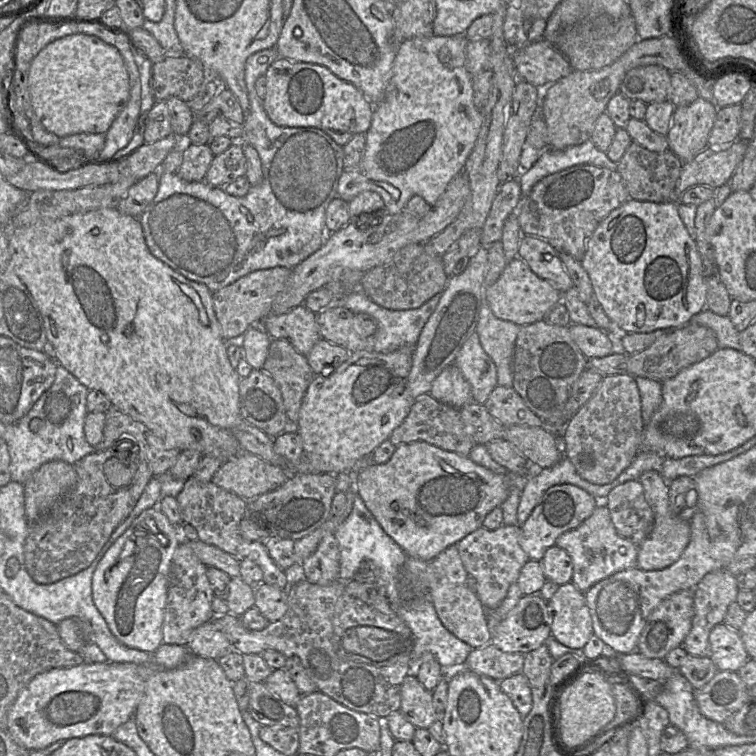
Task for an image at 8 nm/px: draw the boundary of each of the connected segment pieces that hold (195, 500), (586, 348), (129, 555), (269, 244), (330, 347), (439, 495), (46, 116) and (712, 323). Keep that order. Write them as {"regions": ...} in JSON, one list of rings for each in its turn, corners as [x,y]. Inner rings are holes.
{"regions":[[[[192,476],[185,480],[182,491],[175,498],[183,523],[190,524],[197,530],[198,540],[220,548],[238,561],[246,558],[255,561],[263,572],[262,583],[288,589],[291,573],[277,565],[263,542],[247,541],[240,534],[240,522],[245,516],[248,501],[218,487],[212,481],[202,483]]],[[[570,324],[568,327],[572,339],[587,359],[602,358],[613,353],[607,332],[580,324]]],[[[154,506],[152,508],[144,510],[137,518],[133,520],[131,525],[125,530],[125,532],[113,543],[113,545],[107,550],[103,558],[97,565],[92,577],[92,597],[93,602],[104,617],[108,624],[108,627],[112,634],[124,645],[135,648],[144,652],[154,652],[161,644],[163,644],[162,625],[164,621],[165,605],[167,601],[169,579],[171,572],[171,562],[174,556],[174,552],[178,545],[186,540],[180,530],[177,529],[178,525],[172,524],[165,514]],[[160,535],[164,535],[168,542],[166,545],[162,545],[159,541]]],[[[275,48],[264,49],[249,56],[245,63],[245,84],[250,106],[249,113],[246,115],[245,121],[243,123],[243,140],[240,142],[245,142],[252,145],[258,152],[262,163],[263,173],[263,179],[261,183],[256,186],[251,186],[245,196],[236,197],[226,193],[224,191],[224,188],[213,187],[207,184],[205,181],[187,182],[180,178],[178,174],[159,174],[158,192],[152,203],[139,217],[139,221],[143,228],[144,238],[151,254],[168,265],[174,271],[183,275],[188,280],[204,284],[212,293],[217,292],[218,290],[236,282],[241,277],[257,270],[269,269],[279,266],[293,269],[295,266],[300,264],[303,260],[317,251],[327,239],[328,230],[326,227],[325,214],[329,203],[334,198],[338,197],[337,187],[339,179],[344,171],[343,147],[338,145],[329,135],[327,135],[321,129],[314,127],[280,127],[275,125],[269,119],[263,108],[262,100],[259,99],[256,93],[255,83],[260,76],[265,75],[269,66],[279,57],[280,56]]],[[[320,339],[306,355],[313,373],[318,376],[330,375],[350,356],[345,348]]],[[[418,441],[407,444],[401,444],[396,447],[392,457],[384,464],[373,464],[355,475],[355,493],[357,493],[364,501],[368,510],[381,525],[383,530],[403,549],[407,556],[411,556],[423,561],[431,561],[442,551],[451,545],[457,545],[464,537],[482,527],[483,521],[488,513],[493,509],[500,507],[507,499],[511,488],[522,488],[526,481],[537,472],[537,467],[529,465],[529,469],[525,474],[515,474],[506,472],[505,474],[497,474],[491,470],[475,464],[469,457],[463,457],[457,453],[440,449],[426,442]]],[[[87,34],[65,36],[40,50],[31,61],[27,88],[38,120],[60,138],[107,133],[130,98],[129,75],[119,50]]],[[[708,309],[694,315],[690,322],[710,328],[716,335],[718,348],[741,351],[740,332],[734,327],[729,316],[720,316]]]]}

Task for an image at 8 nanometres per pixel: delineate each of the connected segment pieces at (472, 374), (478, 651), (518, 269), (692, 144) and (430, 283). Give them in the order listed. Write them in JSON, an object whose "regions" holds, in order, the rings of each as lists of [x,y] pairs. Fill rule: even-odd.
{"regions":[[[[476,332],[463,344],[454,364],[471,386],[472,401],[484,404],[498,385],[497,370],[482,348]]],[[[488,644],[482,648],[473,648],[468,655],[465,666],[477,674],[501,681],[521,673],[525,654],[506,653]]],[[[521,258],[508,262],[500,278],[485,290],[485,299],[494,315],[518,326],[543,320],[546,313],[562,301],[563,294],[539,278]]],[[[698,97],[689,105],[676,107],[667,134],[669,149],[683,162],[692,161],[708,148],[708,138],[718,107]]],[[[410,244],[400,249],[389,261],[365,272],[360,288],[379,306],[391,310],[410,310],[443,293],[448,280],[441,257],[428,254],[424,244]]]]}

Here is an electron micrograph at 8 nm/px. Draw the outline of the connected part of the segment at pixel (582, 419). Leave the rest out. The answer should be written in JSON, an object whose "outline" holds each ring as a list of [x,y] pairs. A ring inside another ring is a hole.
{"outline":[[[628,373],[605,376],[591,398],[564,427],[562,431],[563,456],[570,460],[577,473],[586,481],[597,485],[611,483],[631,465],[641,451],[643,428],[641,399],[635,377]]]}

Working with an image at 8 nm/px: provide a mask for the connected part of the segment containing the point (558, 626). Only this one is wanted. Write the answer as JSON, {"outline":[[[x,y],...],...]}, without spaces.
{"outline":[[[572,582],[560,585],[547,607],[551,636],[566,647],[583,649],[594,635],[584,593]]]}

